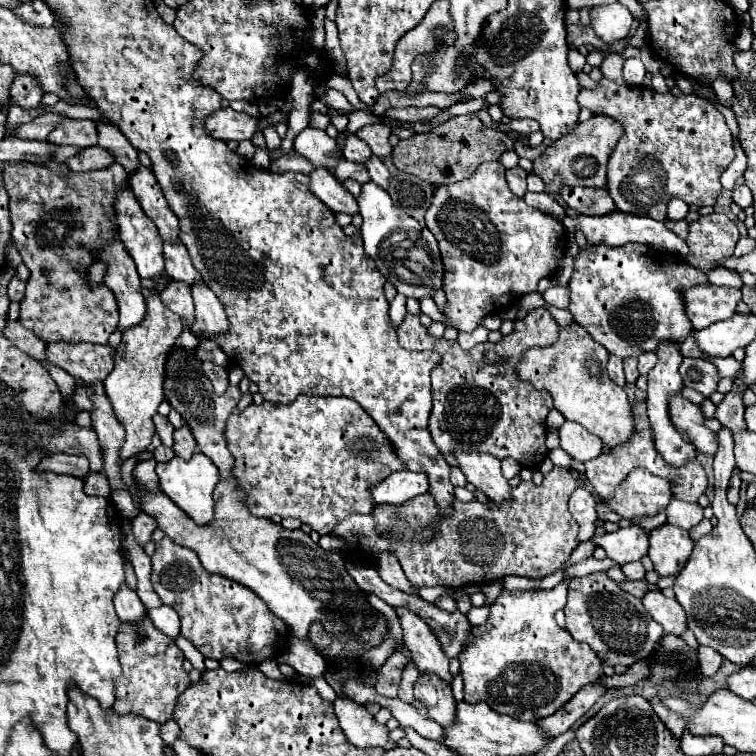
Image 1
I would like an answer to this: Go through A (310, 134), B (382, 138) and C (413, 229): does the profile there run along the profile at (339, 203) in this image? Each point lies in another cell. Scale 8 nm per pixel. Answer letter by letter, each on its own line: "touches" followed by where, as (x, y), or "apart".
A: touches (324, 167)
B: apart
C: touches (358, 204)

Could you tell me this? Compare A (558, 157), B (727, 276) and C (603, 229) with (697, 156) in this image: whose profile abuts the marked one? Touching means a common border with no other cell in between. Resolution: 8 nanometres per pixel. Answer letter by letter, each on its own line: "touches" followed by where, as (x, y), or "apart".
A: touches (616, 143)
B: apart
C: touches (641, 215)

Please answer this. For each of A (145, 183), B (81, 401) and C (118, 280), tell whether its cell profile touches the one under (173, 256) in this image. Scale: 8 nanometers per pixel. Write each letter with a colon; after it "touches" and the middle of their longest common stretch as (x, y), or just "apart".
A: touches (172, 240)
B: apart
C: apart

